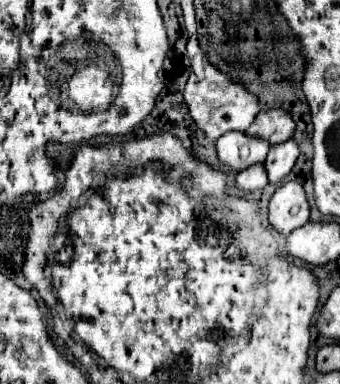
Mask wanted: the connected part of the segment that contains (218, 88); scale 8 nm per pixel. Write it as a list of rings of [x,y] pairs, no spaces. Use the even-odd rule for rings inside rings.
[[[191,30],[191,34],[189,34],[187,52],[191,58],[191,76],[189,76],[187,86],[185,86],[185,102],[189,106],[189,112],[191,112],[191,118],[195,120],[195,124],[211,140],[217,140],[219,136],[223,136],[229,130],[245,132],[249,128],[249,124],[253,122],[253,116],[257,116],[261,110],[257,96],[247,92],[247,88],[239,80],[213,68],[207,54],[199,48],[195,30]]]

